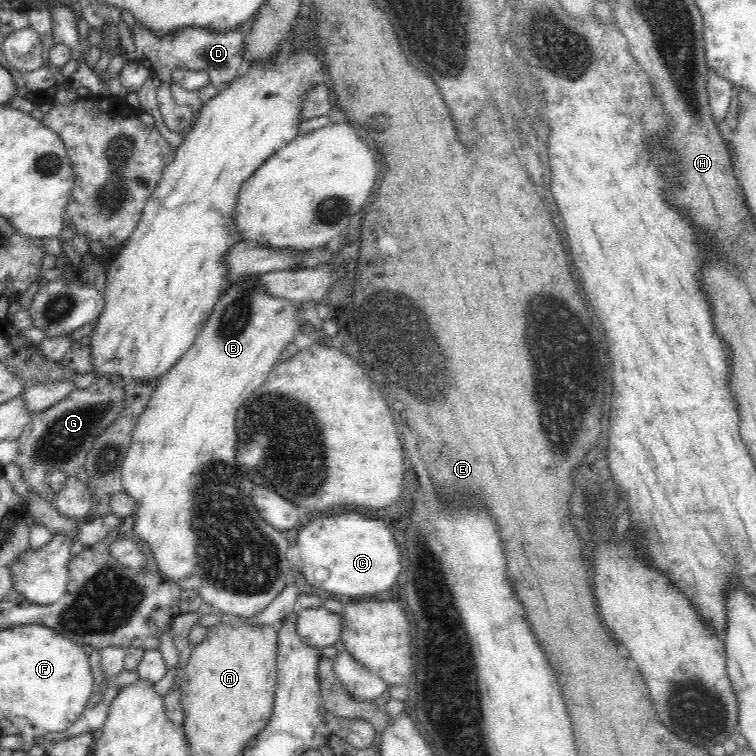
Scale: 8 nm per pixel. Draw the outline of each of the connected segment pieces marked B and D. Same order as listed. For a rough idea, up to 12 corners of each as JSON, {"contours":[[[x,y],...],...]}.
{"contours":[[[224,287],[156,380],[121,472],[167,582],[248,619],[288,540],[234,462],[236,412],[300,328]],[[137,22],[135,62],[161,83],[203,70],[218,91],[240,74],[240,28],[182,27],[158,37]]]}

